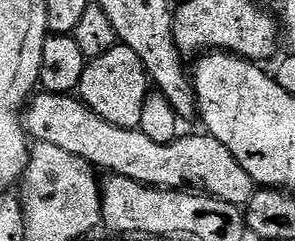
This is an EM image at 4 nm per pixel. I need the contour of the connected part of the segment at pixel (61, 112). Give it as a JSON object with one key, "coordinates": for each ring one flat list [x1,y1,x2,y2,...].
{"coordinates":[[44,92,30,97,23,111,23,121,33,142,55,144,55,148,79,156,98,171,105,170,106,175,118,174,144,186,156,186,159,190,188,188,242,208,248,207,255,193,255,183,251,176,247,176,243,164,239,164,228,148,208,132,189,134,186,138,185,135,178,136,173,142,155,144,155,140,139,128,128,130,107,124,107,120,86,106,80,97]]}

